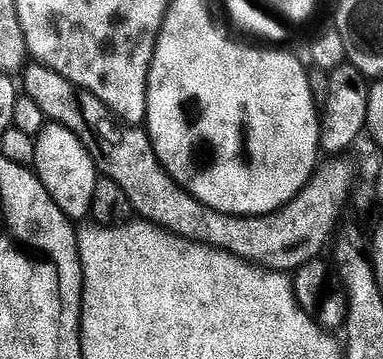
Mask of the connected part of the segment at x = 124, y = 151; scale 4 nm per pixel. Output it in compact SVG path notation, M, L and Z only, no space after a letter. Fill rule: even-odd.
M82 88L78 89L76 138L80 138L88 150L99 173L105 179L116 182L116 186L128 194L128 202L132 202L135 213L145 223L191 240L193 244L206 244L209 248L231 252L233 256L239 256L259 268L268 268L271 272L293 274L309 260L319 259L325 248L327 251L343 219L342 211L346 204L348 208L356 188L353 166L346 158L330 158L310 177L302 193L277 212L269 212L266 216L229 216L217 212L201 204L191 192L185 192L166 173L154 153L149 135L141 127L119 122L106 104L100 102L100 98Z

